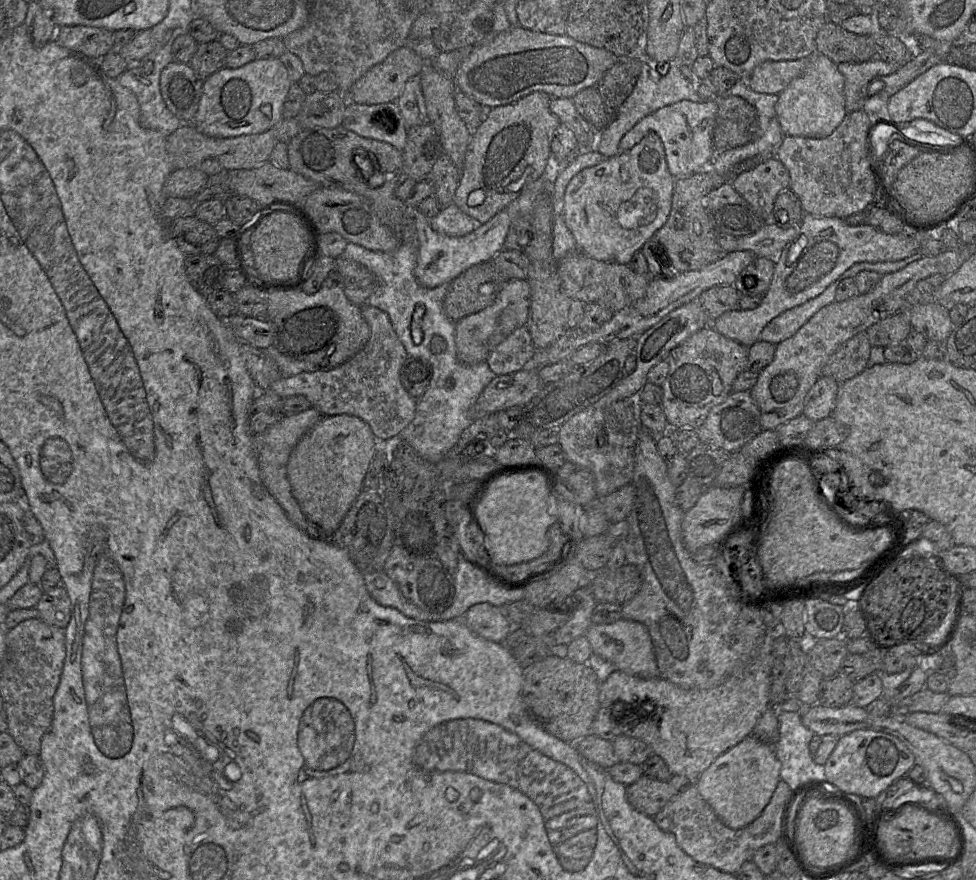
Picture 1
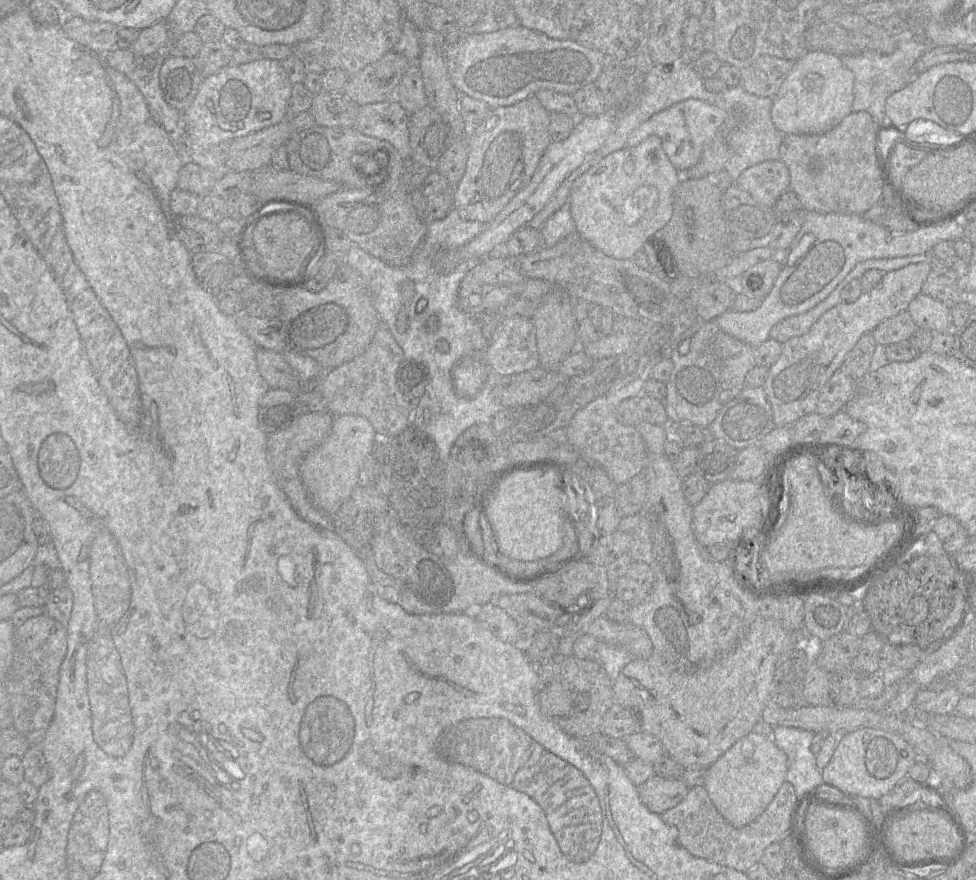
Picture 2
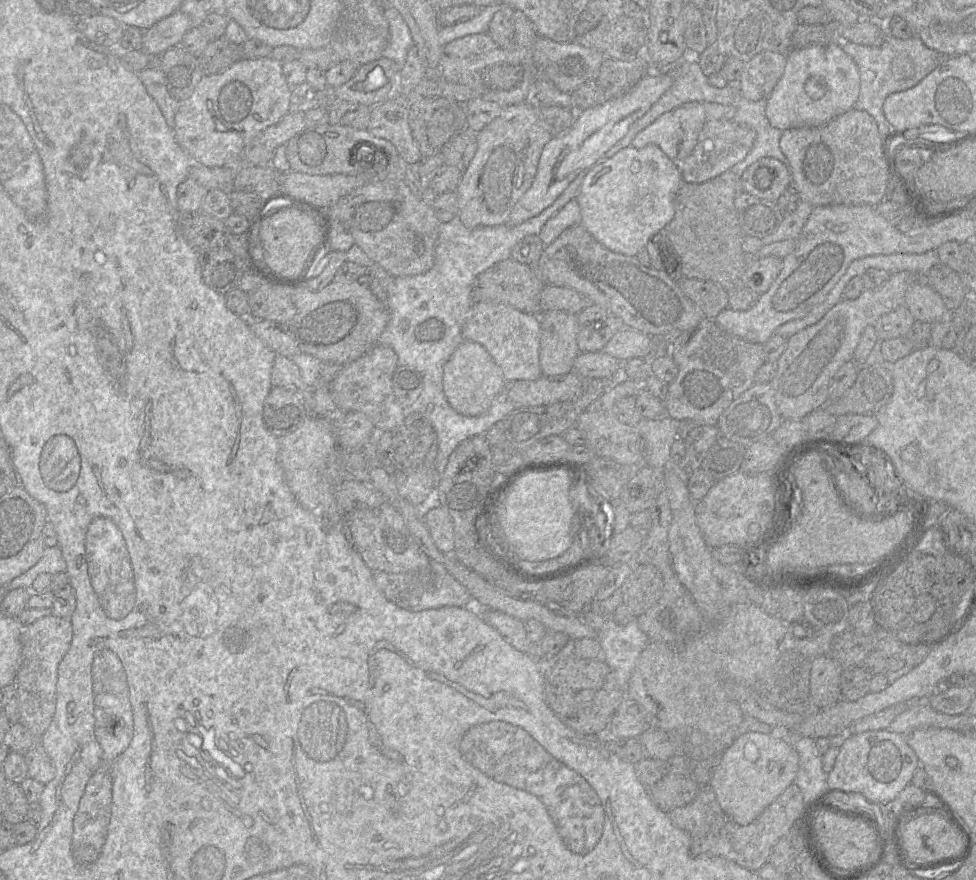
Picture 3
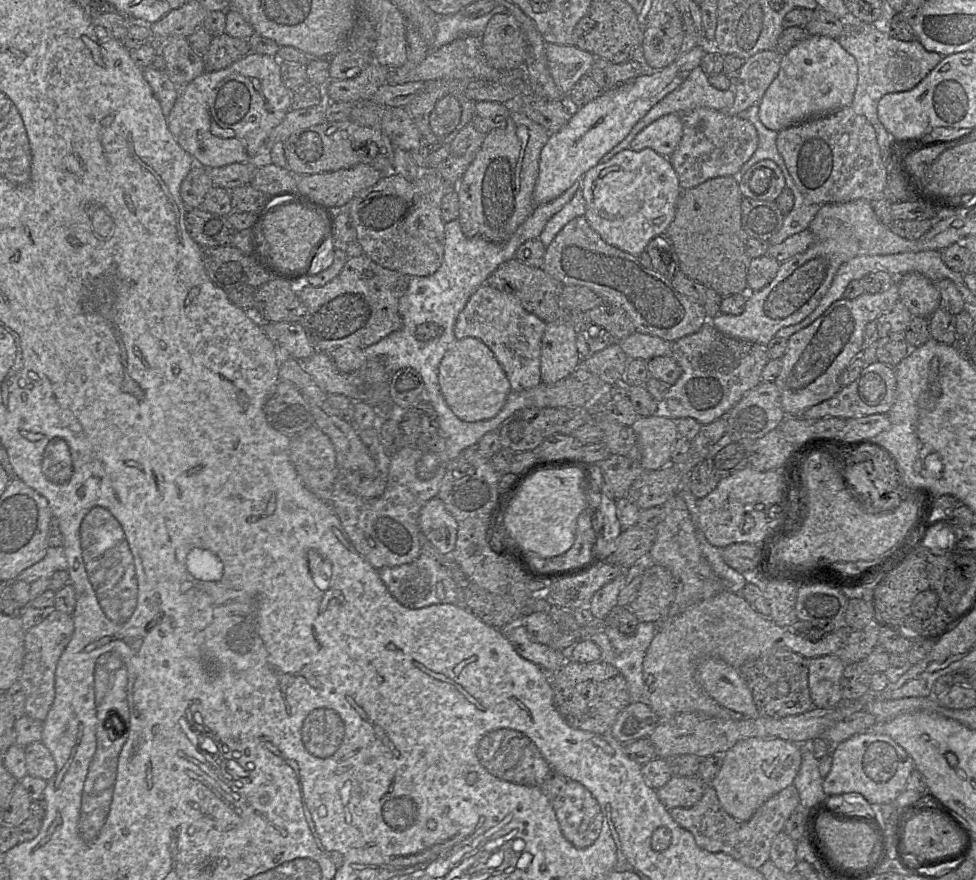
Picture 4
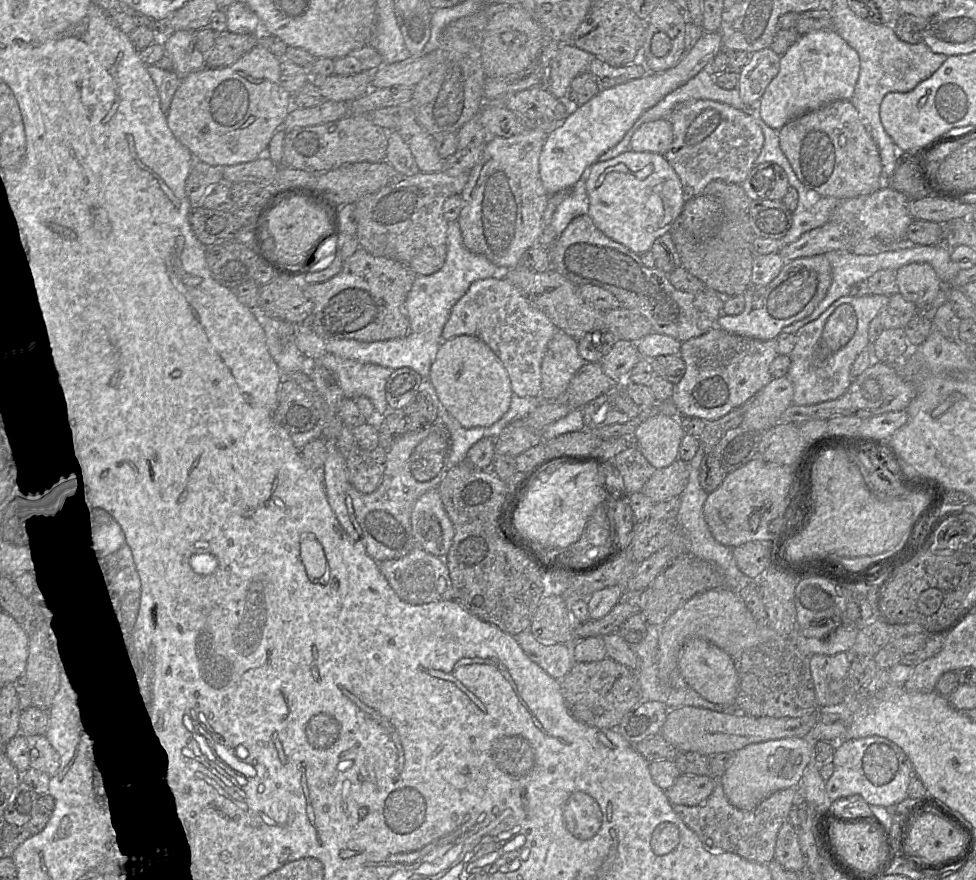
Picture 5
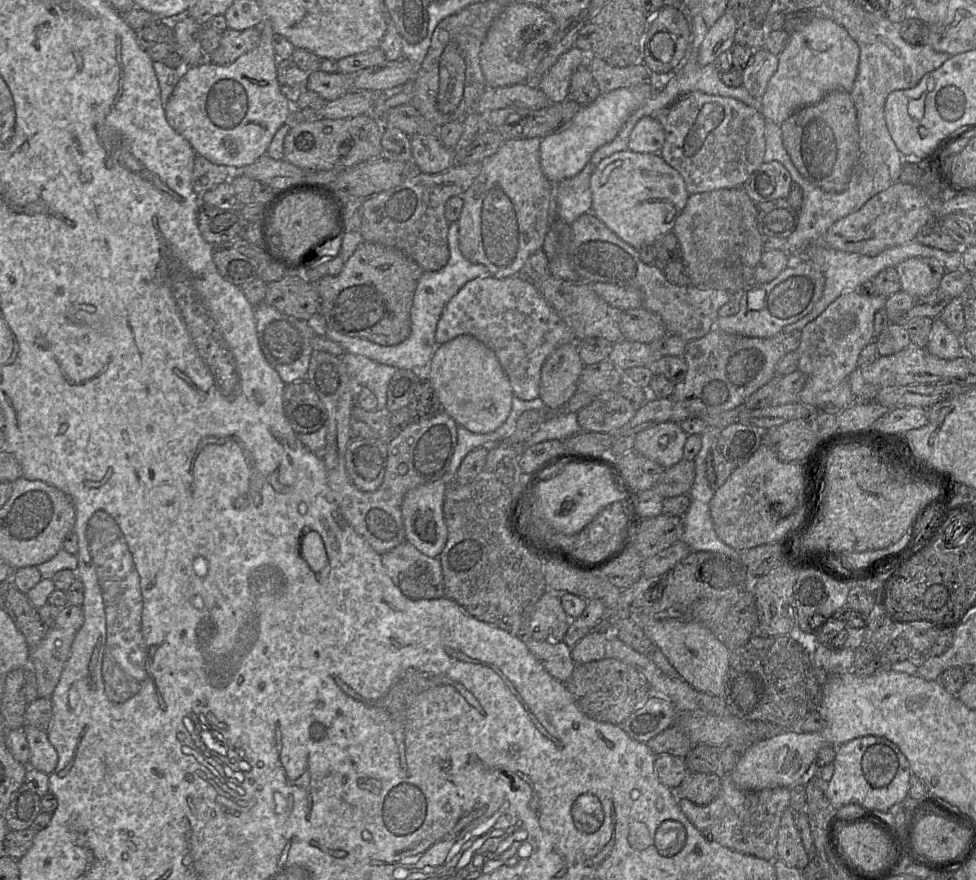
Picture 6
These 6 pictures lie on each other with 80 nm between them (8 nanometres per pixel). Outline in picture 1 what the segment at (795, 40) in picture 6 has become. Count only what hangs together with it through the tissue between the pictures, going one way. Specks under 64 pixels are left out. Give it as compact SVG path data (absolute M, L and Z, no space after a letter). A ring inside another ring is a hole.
M816 53L810 57L806 70L778 95L776 116L785 136L821 139L832 134L847 115L844 84L837 64L827 56Z

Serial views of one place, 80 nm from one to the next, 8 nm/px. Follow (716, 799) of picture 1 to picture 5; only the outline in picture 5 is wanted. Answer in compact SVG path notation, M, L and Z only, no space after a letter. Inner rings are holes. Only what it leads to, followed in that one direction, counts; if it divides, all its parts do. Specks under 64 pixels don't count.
M786 737L749 744L734 753L732 763L718 779L729 802L738 809L752 810L772 793L799 786L805 769L813 760L813 744L807 738Z

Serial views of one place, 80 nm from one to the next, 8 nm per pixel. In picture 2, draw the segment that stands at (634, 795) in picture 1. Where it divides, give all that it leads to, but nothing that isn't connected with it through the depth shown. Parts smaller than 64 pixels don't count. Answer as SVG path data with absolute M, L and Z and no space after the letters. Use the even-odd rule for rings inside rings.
M659 776L650 777L637 788L642 803L649 811L658 815L678 805L689 791L679 779Z

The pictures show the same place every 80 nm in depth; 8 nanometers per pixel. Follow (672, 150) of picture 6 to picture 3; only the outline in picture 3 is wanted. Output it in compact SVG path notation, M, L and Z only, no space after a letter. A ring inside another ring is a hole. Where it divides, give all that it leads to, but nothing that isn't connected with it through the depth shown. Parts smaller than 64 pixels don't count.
M733 120L707 121L691 154L679 163L682 180L688 183L704 183L730 170L747 156L755 139L754 130L741 126Z

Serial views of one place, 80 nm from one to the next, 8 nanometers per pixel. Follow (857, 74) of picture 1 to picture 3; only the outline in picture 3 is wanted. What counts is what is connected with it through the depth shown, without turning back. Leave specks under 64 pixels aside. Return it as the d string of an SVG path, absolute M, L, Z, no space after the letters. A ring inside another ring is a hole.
M890 34L885 36L880 46L842 42L842 47L855 61L860 72L860 92L854 108L866 111L875 119L883 140L892 131L883 112L885 99L892 93L905 91L917 85L942 62L943 55L928 48L919 37L900 39Z

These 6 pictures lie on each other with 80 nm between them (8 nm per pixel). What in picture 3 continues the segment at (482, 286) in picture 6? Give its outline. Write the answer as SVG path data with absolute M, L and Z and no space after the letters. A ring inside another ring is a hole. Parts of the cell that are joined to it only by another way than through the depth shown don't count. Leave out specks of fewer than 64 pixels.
M474 303L462 330L464 341L481 344L502 370L506 382L536 380L542 376L539 363L539 316L505 304Z

